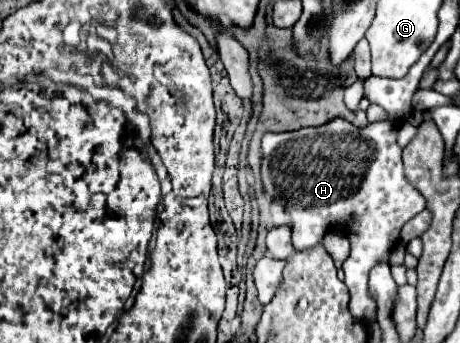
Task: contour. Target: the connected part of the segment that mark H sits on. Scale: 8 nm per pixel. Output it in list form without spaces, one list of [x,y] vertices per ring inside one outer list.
[[[415,73],[415,77],[407,75],[405,79],[369,77],[369,79],[377,79],[377,95],[385,95],[385,111],[389,113],[389,119],[385,121],[369,123],[367,127],[359,129],[345,119],[331,119],[319,127],[303,127],[287,133],[265,133],[261,143],[263,187],[273,199],[279,197],[285,203],[285,209],[291,213],[293,247],[297,251],[303,251],[305,247],[307,249],[315,247],[315,241],[321,241],[327,231],[343,231],[349,237],[351,253],[342,265],[344,283],[349,287],[349,295],[351,295],[349,311],[355,319],[367,325],[375,321],[373,299],[369,297],[367,291],[369,271],[379,263],[389,263],[389,253],[399,243],[401,227],[425,209],[425,197],[415,187],[411,187],[411,183],[403,175],[401,147],[397,143],[399,125],[405,123],[413,113],[411,99],[419,89],[419,79],[421,79],[419,75],[421,73]]]

